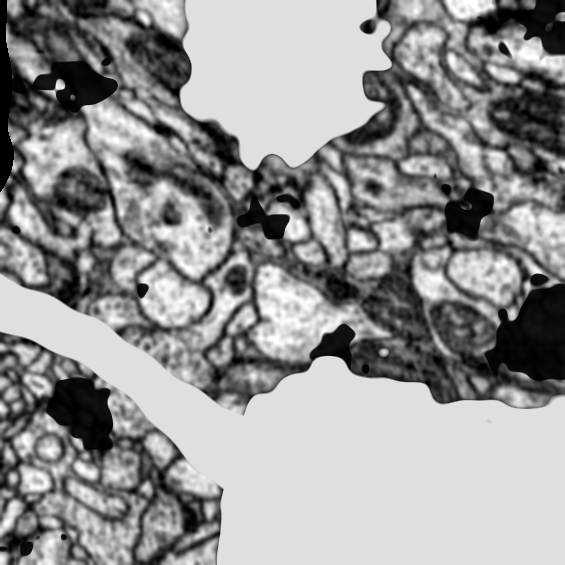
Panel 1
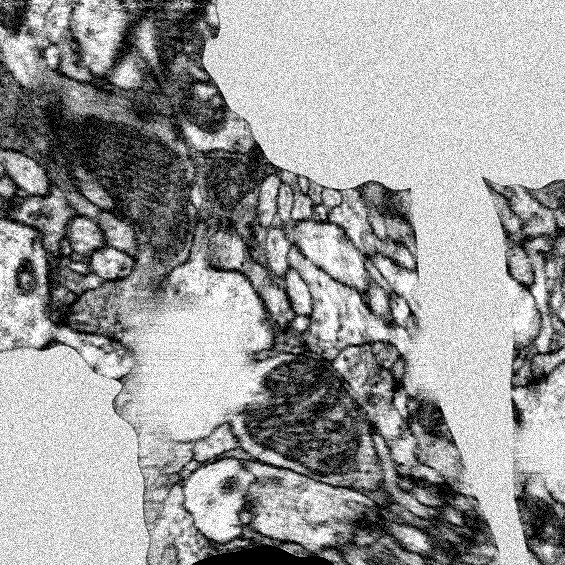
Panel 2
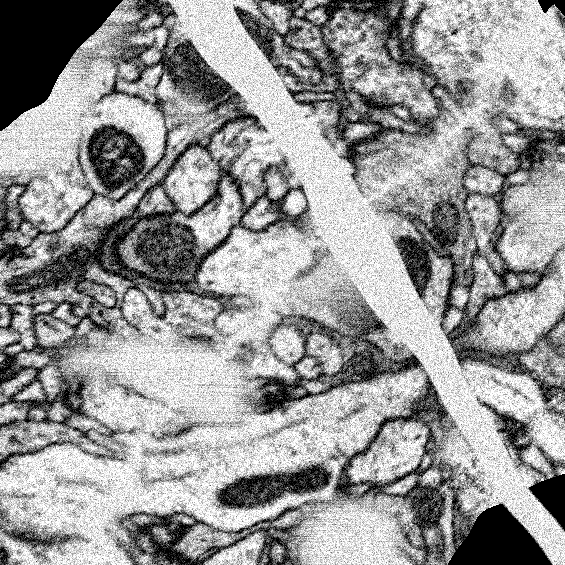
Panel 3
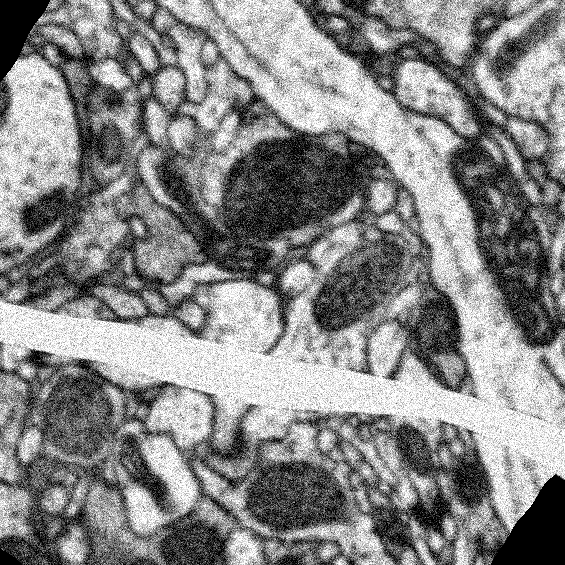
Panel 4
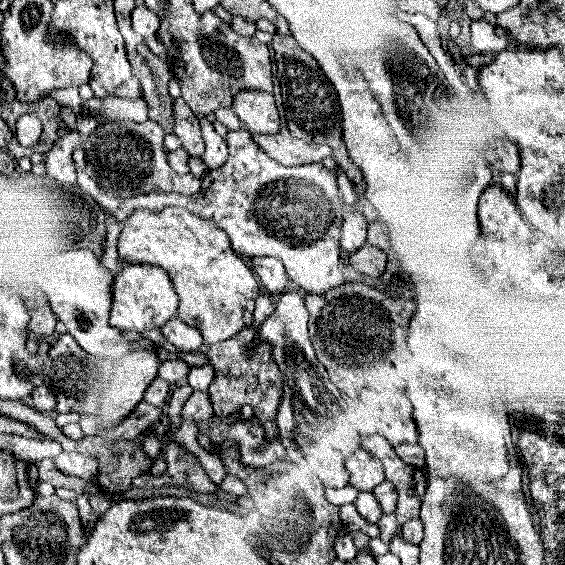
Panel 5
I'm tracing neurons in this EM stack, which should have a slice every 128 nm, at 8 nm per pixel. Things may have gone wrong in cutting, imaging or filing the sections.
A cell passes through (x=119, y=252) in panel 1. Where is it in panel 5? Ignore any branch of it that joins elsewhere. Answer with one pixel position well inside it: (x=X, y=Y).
(x=295, y=214)

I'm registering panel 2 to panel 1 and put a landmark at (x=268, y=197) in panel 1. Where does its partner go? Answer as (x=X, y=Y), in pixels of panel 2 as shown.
(x=333, y=319)

